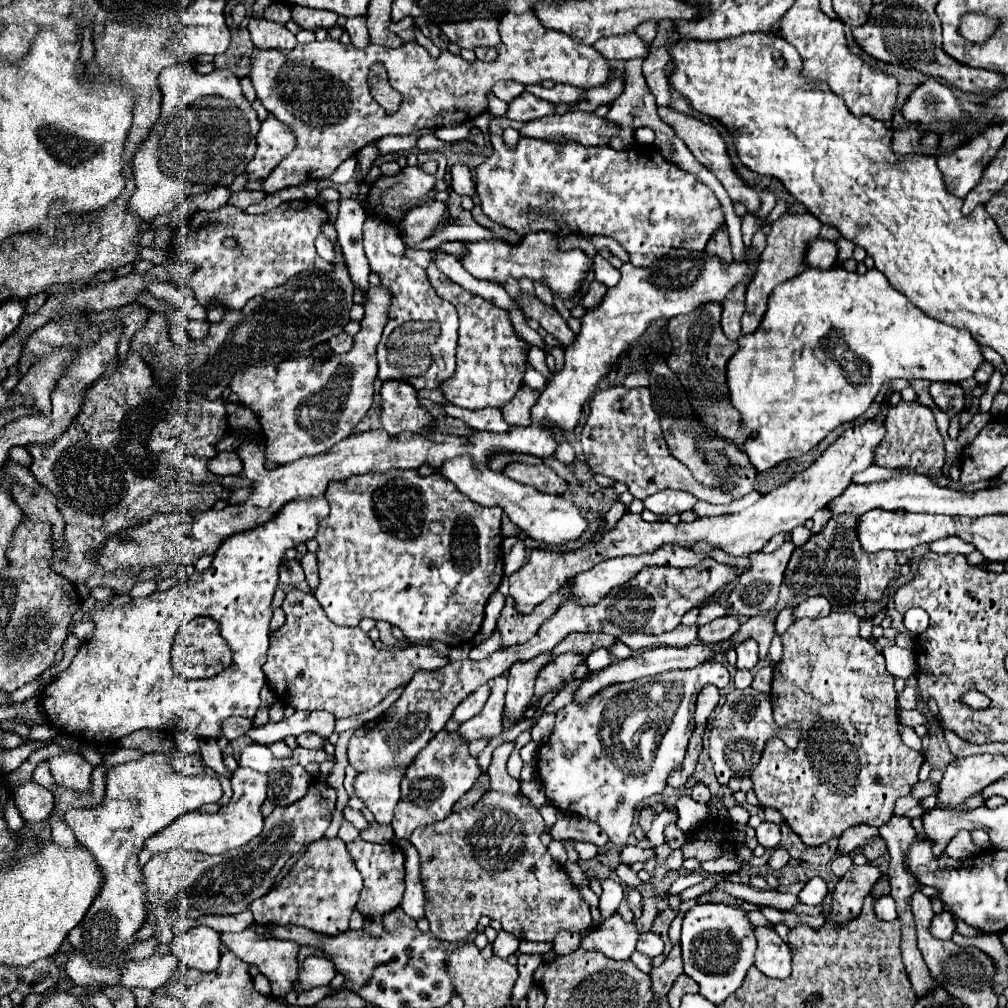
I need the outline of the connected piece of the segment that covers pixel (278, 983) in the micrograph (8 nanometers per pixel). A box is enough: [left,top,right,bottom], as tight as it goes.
[220,924,300,998]

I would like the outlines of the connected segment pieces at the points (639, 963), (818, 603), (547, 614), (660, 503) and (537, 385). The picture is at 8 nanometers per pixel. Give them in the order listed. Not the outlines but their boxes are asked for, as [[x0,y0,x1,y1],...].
[[630,950,652,973],[792,596,830,620],[496,592,562,648],[644,490,696,516],[523,362,545,391]]

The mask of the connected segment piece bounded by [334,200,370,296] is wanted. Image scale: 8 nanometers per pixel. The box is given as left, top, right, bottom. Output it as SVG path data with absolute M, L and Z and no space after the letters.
M340 200L338 220L336 220L334 228L338 232L338 244L346 258L350 280L352 280L354 288L358 288L362 292L362 296L366 296L366 292L370 288L370 284L368 284L370 268L368 268L368 260L366 260L364 248L362 248L364 220L366 220L366 212L360 206L360 202Z

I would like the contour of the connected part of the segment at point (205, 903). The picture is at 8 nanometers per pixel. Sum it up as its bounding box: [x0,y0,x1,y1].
[142,782,336,944]

